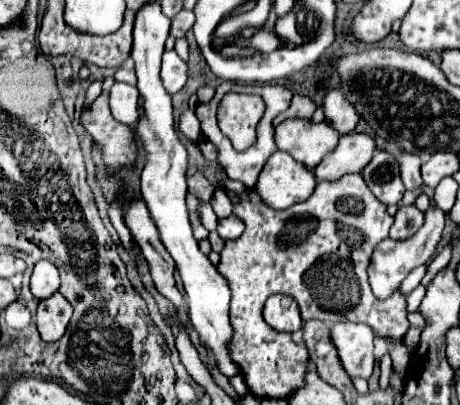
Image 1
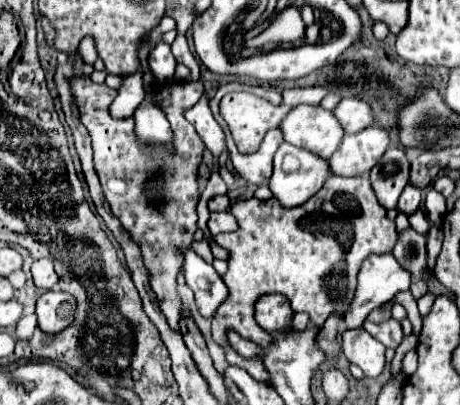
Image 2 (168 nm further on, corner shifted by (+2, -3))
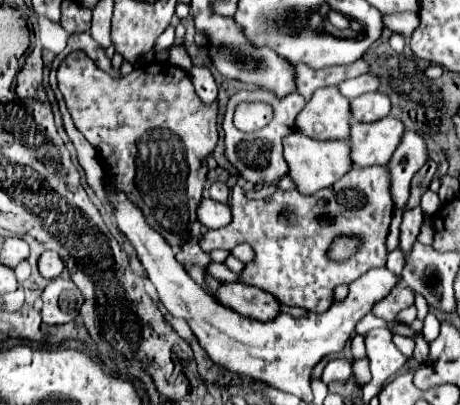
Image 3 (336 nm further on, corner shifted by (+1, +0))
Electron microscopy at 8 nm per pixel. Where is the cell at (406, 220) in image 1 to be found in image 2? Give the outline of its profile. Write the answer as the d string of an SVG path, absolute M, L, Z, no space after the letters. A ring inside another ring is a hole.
M405 228L399 232L397 244L393 248L393 256L411 272L411 276L417 280L423 276L425 270L425 236L415 232L413 228Z

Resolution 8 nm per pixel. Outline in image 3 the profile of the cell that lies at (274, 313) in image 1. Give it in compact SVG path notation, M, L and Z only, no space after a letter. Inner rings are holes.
M210 275L204 277L204 285L214 293L218 303L222 303L246 317L266 321L266 319L274 317L274 313L280 311L280 303L276 301L276 297L270 297L270 293L266 293L264 289L258 289L254 285L238 283L238 281L220 283Z

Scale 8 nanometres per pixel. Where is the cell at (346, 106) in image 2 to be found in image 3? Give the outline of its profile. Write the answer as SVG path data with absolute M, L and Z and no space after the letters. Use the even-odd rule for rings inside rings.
M366 93L350 101L352 117L362 123L372 123L390 113L390 99L384 93Z

